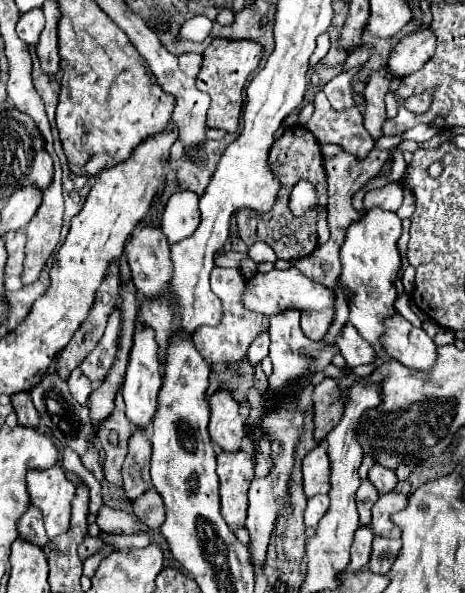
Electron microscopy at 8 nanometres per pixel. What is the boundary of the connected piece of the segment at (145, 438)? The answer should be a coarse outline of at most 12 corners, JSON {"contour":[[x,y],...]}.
{"contour":[[145,429],[129,439],[123,491],[137,499],[151,487],[151,441]]}

